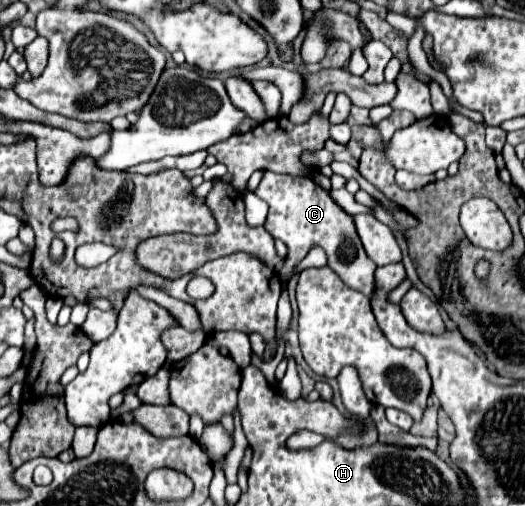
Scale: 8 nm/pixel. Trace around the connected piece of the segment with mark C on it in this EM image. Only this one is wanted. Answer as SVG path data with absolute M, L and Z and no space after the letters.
M265 173L255 193L269 205L269 215L265 229L271 233L273 239L281 239L289 247L287 261L279 271L281 277L287 277L291 269L309 253L309 249L317 243L325 249L329 267L353 289L371 297L375 291L373 275L377 265L367 257L359 235L355 231L353 219L331 199L329 191L319 187L315 181L307 177L291 177L279 173Z

